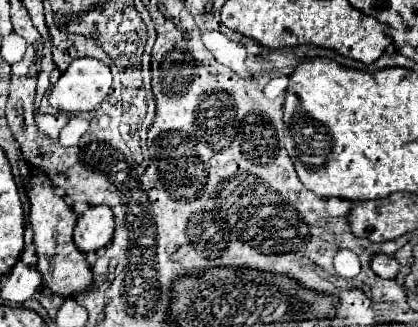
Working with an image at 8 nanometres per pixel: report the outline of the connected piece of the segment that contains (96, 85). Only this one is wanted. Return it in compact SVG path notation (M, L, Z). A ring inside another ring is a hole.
M77 58L55 82L49 102L59 112L79 114L95 110L109 94L111 70L95 58Z

